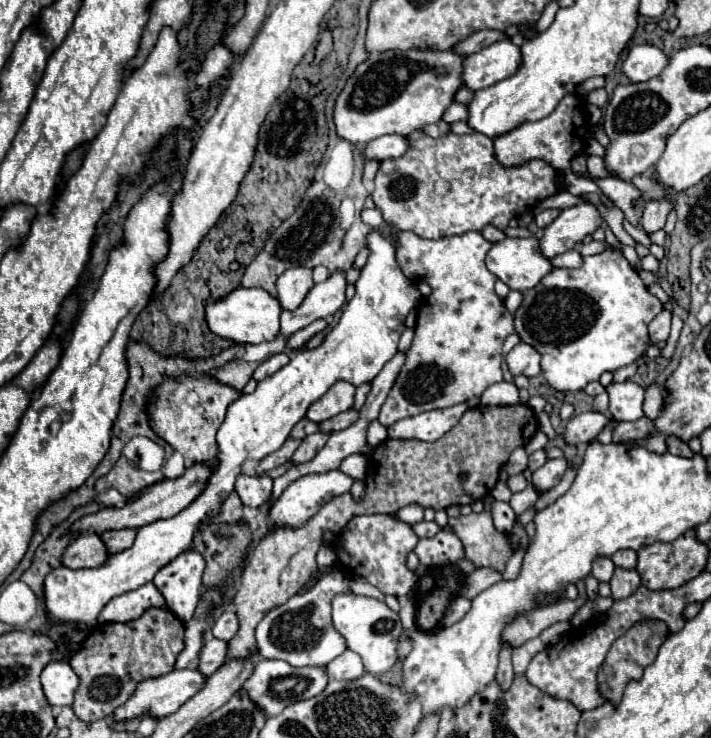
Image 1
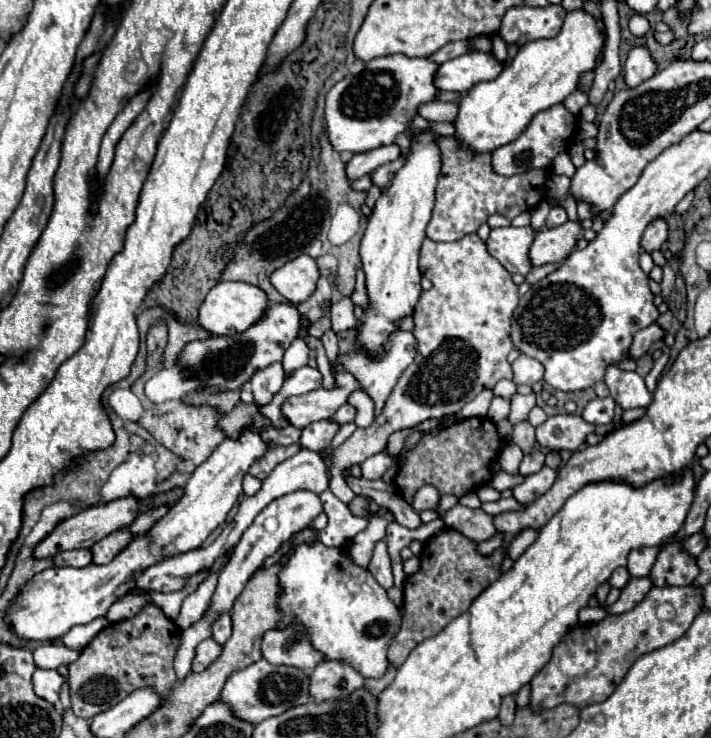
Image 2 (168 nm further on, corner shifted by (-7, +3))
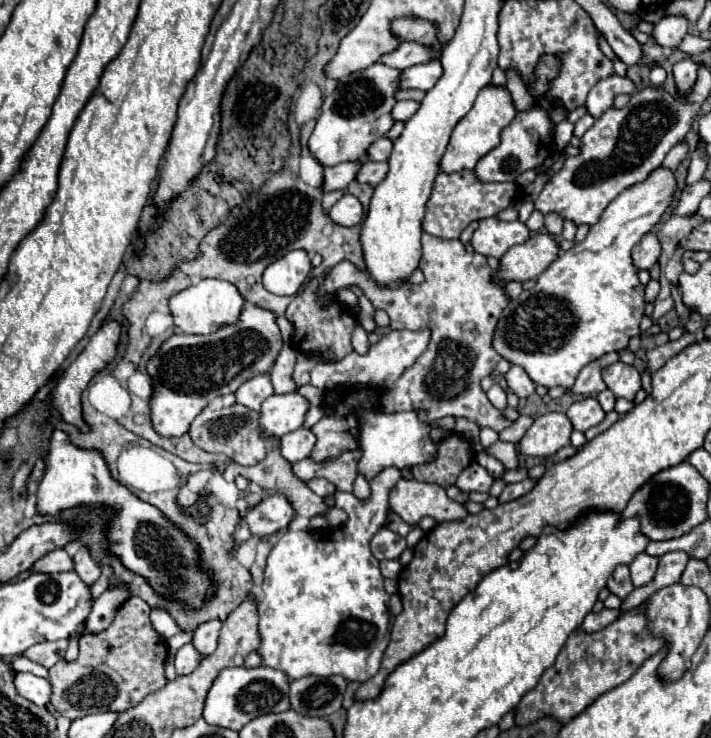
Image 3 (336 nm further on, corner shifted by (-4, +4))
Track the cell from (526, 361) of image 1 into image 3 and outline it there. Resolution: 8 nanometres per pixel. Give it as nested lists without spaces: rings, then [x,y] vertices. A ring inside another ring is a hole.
[[[511,367],[503,379],[507,381],[507,389],[517,395],[519,399],[527,399],[531,393],[535,393],[535,385],[533,381],[529,379],[529,375],[525,375],[525,371],[521,371],[521,367]]]

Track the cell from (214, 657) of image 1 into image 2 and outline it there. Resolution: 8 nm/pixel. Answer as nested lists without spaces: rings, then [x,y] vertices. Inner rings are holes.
[[[208,638],[204,642],[198,644],[196,648],[196,658],[194,658],[194,664],[192,664],[192,672],[202,672],[206,670],[222,652],[222,644],[218,644],[216,640]]]

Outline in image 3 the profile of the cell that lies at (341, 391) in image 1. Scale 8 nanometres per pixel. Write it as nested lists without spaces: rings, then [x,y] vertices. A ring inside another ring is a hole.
[[[297,393],[271,395],[259,409],[261,437],[281,439],[285,433],[299,429],[305,421],[307,409],[309,403]]]

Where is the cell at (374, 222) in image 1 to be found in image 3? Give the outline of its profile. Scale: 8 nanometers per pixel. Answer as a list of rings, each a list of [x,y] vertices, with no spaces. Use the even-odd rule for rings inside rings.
[[[347,193],[331,207],[329,217],[333,219],[333,223],[339,223],[343,227],[353,227],[363,221],[363,207],[357,197]]]

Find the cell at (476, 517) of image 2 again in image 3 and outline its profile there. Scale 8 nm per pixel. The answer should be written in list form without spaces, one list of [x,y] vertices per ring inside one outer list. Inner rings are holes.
[[[399,479],[393,485],[389,493],[389,507],[409,525],[419,523],[425,515],[433,517],[437,523],[465,519],[467,515],[467,509],[461,503],[449,499],[441,485],[407,479]]]

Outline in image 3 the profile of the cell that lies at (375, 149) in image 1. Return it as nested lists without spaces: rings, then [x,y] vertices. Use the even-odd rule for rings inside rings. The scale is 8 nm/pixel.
[[[353,161],[341,163],[337,167],[325,167],[323,169],[323,191],[345,191],[347,185],[355,179],[357,167]]]

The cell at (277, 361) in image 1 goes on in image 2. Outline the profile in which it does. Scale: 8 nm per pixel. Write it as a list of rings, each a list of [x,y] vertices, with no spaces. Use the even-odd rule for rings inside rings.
[[[274,362],[274,364],[266,366],[264,370],[258,370],[250,380],[256,404],[268,404],[272,400],[272,396],[280,390],[282,382],[284,382],[282,362]]]

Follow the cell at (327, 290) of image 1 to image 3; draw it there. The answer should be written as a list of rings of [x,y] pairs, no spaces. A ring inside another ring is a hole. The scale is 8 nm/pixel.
[[[245,303],[239,313],[239,323],[225,325],[211,335],[173,333],[161,343],[157,353],[147,361],[147,373],[153,379],[153,395],[149,399],[151,425],[161,437],[181,437],[191,421],[201,413],[213,397],[235,393],[237,387],[259,373],[267,373],[283,339],[271,311],[261,311]]]

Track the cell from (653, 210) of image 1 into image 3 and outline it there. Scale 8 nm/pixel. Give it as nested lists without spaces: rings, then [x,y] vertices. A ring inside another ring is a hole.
[[[647,233],[647,235],[641,239],[641,243],[637,243],[637,245],[633,247],[631,259],[633,259],[635,269],[637,269],[637,271],[649,271],[649,269],[657,263],[659,253],[661,253],[661,245],[659,245],[657,237],[655,237],[653,233]]]

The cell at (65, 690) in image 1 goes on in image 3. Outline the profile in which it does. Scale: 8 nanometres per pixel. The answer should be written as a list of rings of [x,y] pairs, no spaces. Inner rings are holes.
[[[17,673],[13,675],[13,685],[21,697],[33,701],[35,705],[49,703],[49,681],[43,677],[35,677],[33,673]]]

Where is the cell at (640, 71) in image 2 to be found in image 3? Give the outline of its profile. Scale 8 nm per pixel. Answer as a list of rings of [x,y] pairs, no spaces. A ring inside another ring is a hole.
[[[611,75],[609,79],[603,79],[601,83],[597,83],[585,101],[585,109],[589,115],[593,115],[595,119],[599,119],[607,109],[613,107],[613,99],[615,95],[621,93],[633,93],[635,85],[629,77],[619,77],[619,75]]]

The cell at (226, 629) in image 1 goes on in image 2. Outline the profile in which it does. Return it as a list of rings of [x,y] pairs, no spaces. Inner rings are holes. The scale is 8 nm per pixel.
[[[222,614],[214,624],[212,624],[212,638],[220,644],[226,644],[228,638],[232,636],[232,620],[230,614]]]

